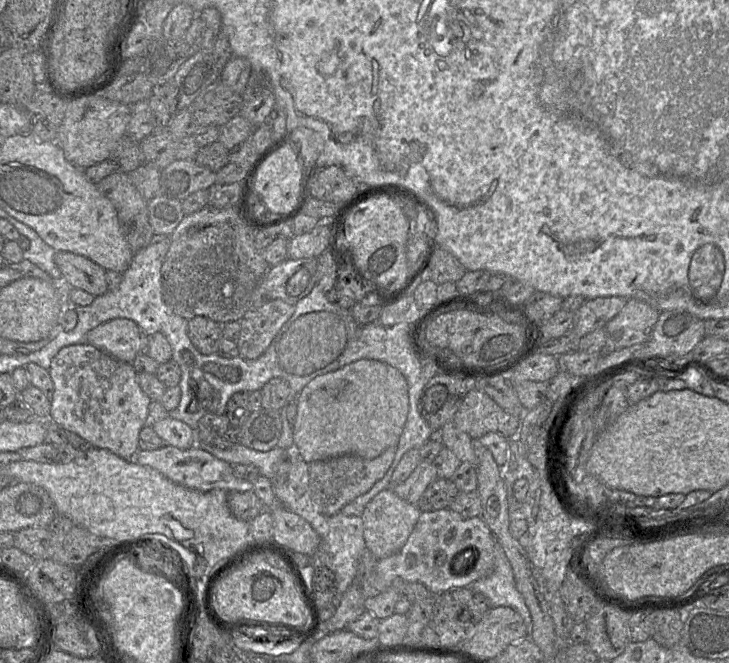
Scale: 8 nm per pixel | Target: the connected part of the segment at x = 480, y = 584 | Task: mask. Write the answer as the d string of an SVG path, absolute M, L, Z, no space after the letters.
M496 542L492 572L470 586L474 592L483 595L490 608L510 607L520 614L526 625L531 625L531 614L524 597L516 588L514 574L502 546Z

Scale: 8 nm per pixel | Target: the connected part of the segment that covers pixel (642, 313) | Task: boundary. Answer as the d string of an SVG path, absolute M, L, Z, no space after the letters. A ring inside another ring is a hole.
M627 299L622 310L605 325L606 342L602 353L646 342L659 311L639 299Z

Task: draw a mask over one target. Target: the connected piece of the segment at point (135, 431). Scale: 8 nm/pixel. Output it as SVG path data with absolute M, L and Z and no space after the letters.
M89 343L72 344L58 351L48 371L54 384L48 421L54 421L67 432L77 433L92 447L108 449L121 458L133 459L139 450L140 431L150 423L151 399L141 389L132 363L118 360Z

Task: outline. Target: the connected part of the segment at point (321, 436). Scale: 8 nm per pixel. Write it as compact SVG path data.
M360 359L313 378L297 397L297 416L293 428L294 447L308 464L342 455L374 459L386 449L397 447L409 413L408 383L395 367L372 359Z

